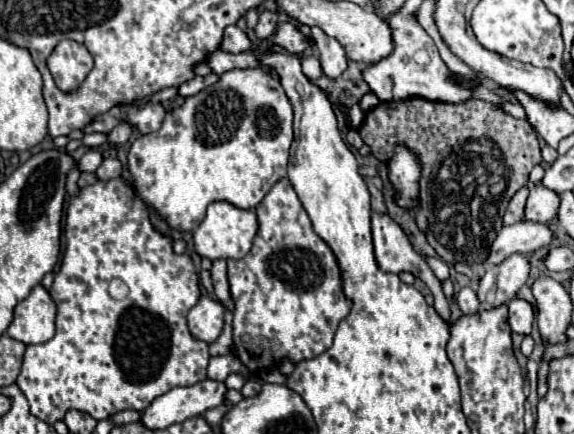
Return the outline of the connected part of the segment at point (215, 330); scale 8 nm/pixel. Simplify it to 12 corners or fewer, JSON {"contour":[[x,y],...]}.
{"contour":[[201,297],[189,311],[195,339],[213,343],[223,331],[223,305]]}

